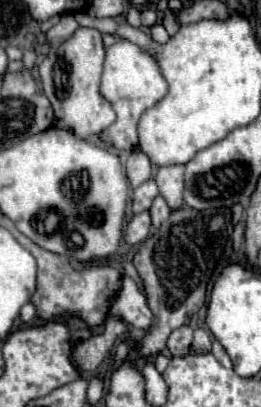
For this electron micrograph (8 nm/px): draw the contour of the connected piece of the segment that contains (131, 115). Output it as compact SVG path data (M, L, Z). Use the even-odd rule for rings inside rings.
M119 39L105 51L105 63L103 63L103 77L101 77L101 89L103 97L111 103L111 107L117 113L117 121L103 131L101 139L109 145L113 145L119 151L135 151L137 149L137 123L139 117L157 101L161 101L167 93L167 83L157 67L157 61L141 51L137 45Z

